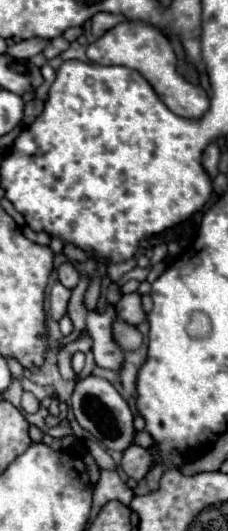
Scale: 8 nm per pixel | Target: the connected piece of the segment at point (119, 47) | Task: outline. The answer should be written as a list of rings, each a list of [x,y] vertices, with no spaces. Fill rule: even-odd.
[[[120,22],[112,30],[108,30],[102,38],[92,42],[86,50],[86,56],[94,64],[102,66],[126,66],[136,72],[140,72],[148,84],[154,88],[154,92],[160,96],[160,100],[178,116],[182,118],[200,118],[208,106],[210,100],[202,86],[194,86],[186,82],[178,70],[176,70],[176,54],[168,42],[166,36],[162,36],[154,26],[144,22]]]

